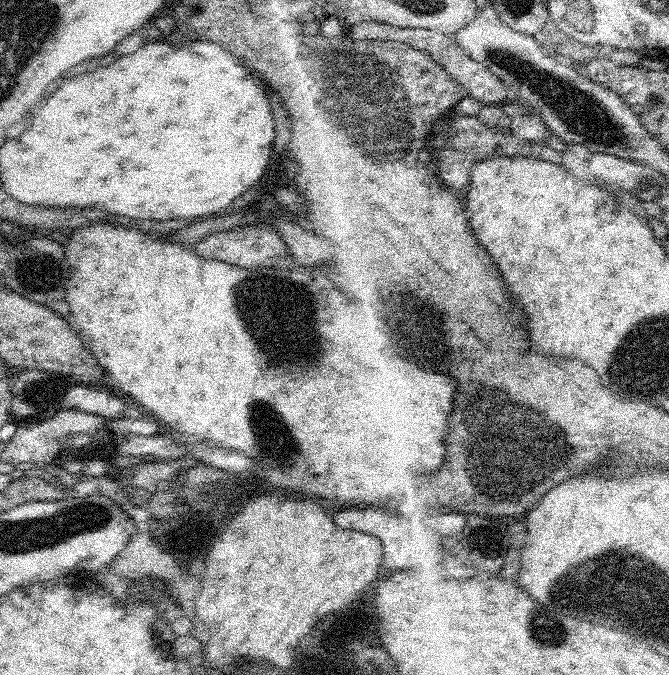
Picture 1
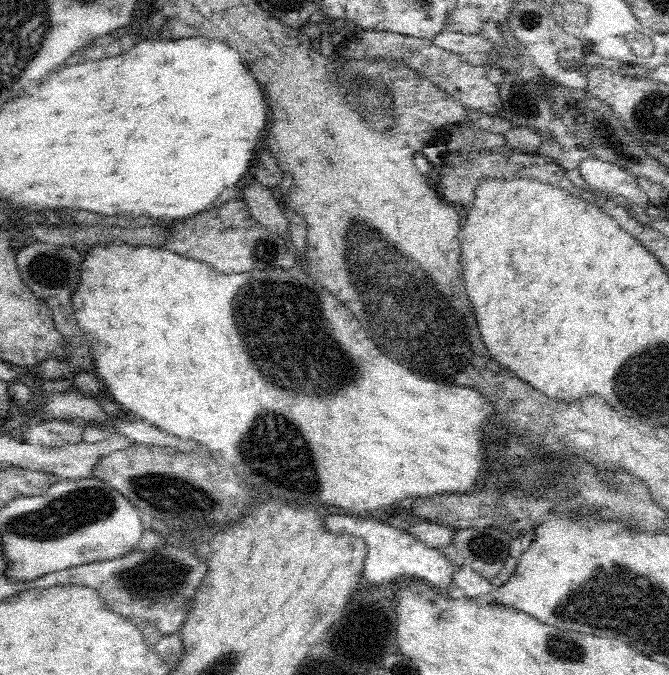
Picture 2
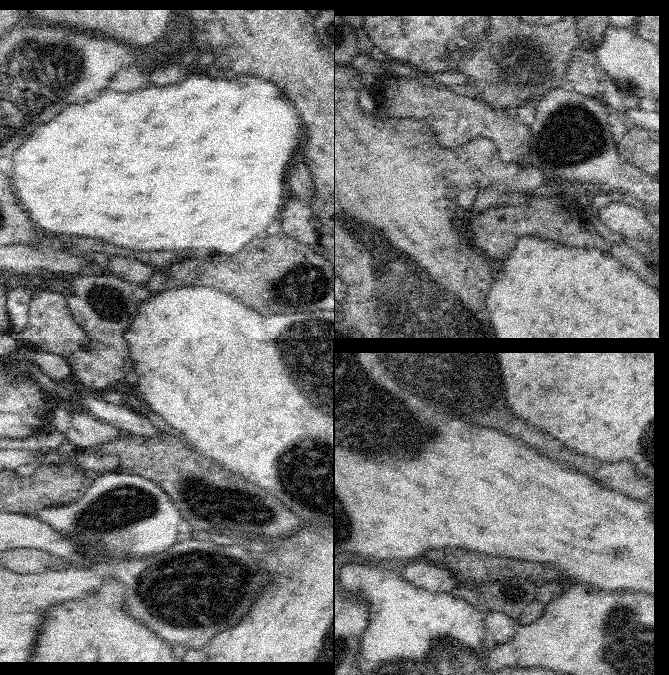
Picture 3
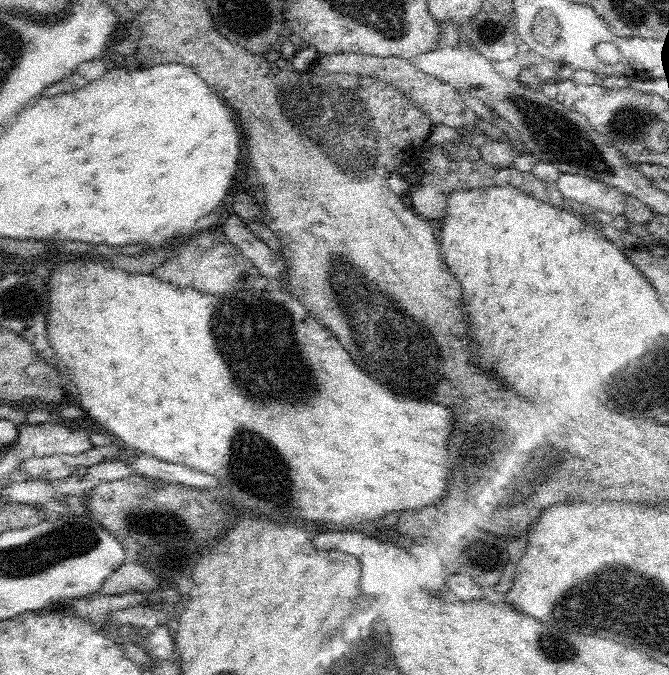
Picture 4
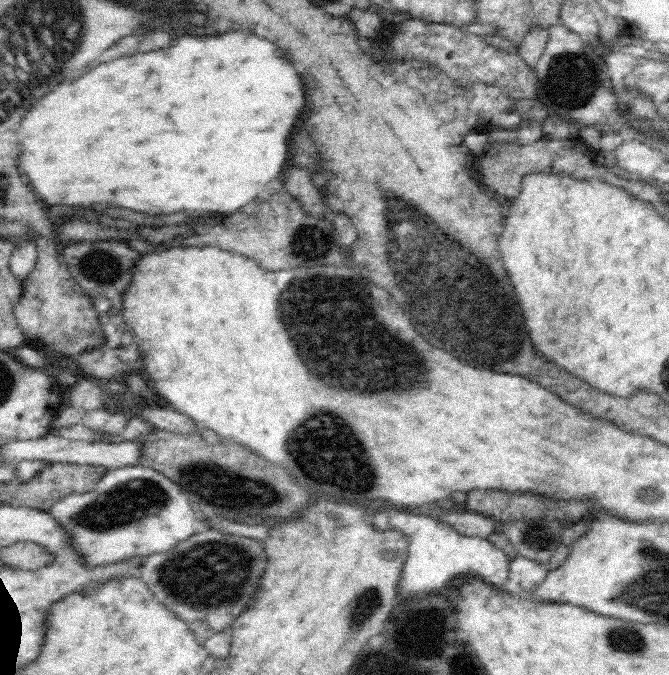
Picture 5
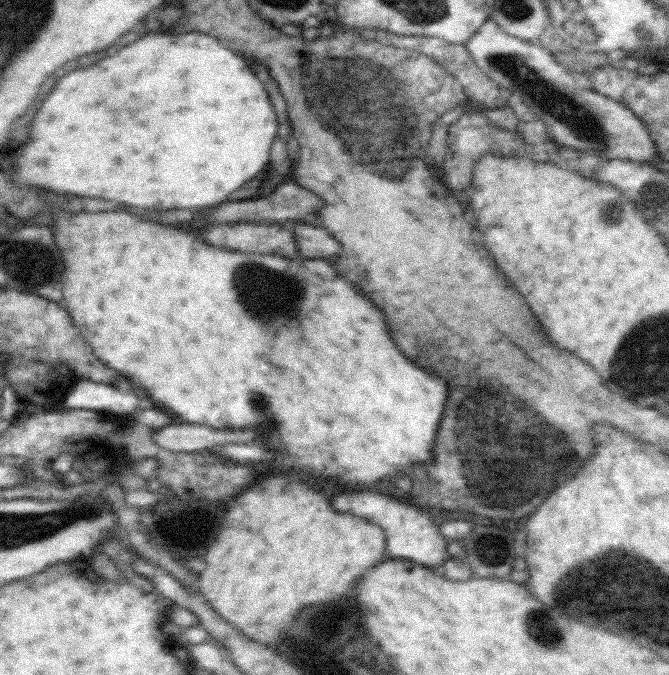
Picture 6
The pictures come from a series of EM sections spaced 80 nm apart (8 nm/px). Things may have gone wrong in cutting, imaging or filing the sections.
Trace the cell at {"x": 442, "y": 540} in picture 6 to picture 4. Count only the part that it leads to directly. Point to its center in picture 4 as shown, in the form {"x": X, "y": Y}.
{"x": 387, "y": 567}

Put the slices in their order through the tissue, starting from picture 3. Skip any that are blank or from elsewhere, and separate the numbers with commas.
3, 5, 2, 4, 1, 6

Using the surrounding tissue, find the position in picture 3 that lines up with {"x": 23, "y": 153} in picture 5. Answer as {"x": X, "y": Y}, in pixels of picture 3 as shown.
{"x": 26, "y": 181}

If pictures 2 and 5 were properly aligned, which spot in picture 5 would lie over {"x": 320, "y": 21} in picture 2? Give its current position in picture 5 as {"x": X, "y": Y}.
{"x": 362, "y": 11}

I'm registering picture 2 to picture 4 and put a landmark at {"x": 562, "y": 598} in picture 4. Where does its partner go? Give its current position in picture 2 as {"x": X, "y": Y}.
{"x": 563, "y": 593}

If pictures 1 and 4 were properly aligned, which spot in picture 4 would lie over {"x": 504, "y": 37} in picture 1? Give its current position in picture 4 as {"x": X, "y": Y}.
{"x": 473, "y": 61}

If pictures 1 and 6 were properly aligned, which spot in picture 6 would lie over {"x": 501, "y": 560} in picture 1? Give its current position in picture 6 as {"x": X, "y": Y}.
{"x": 503, "y": 567}

